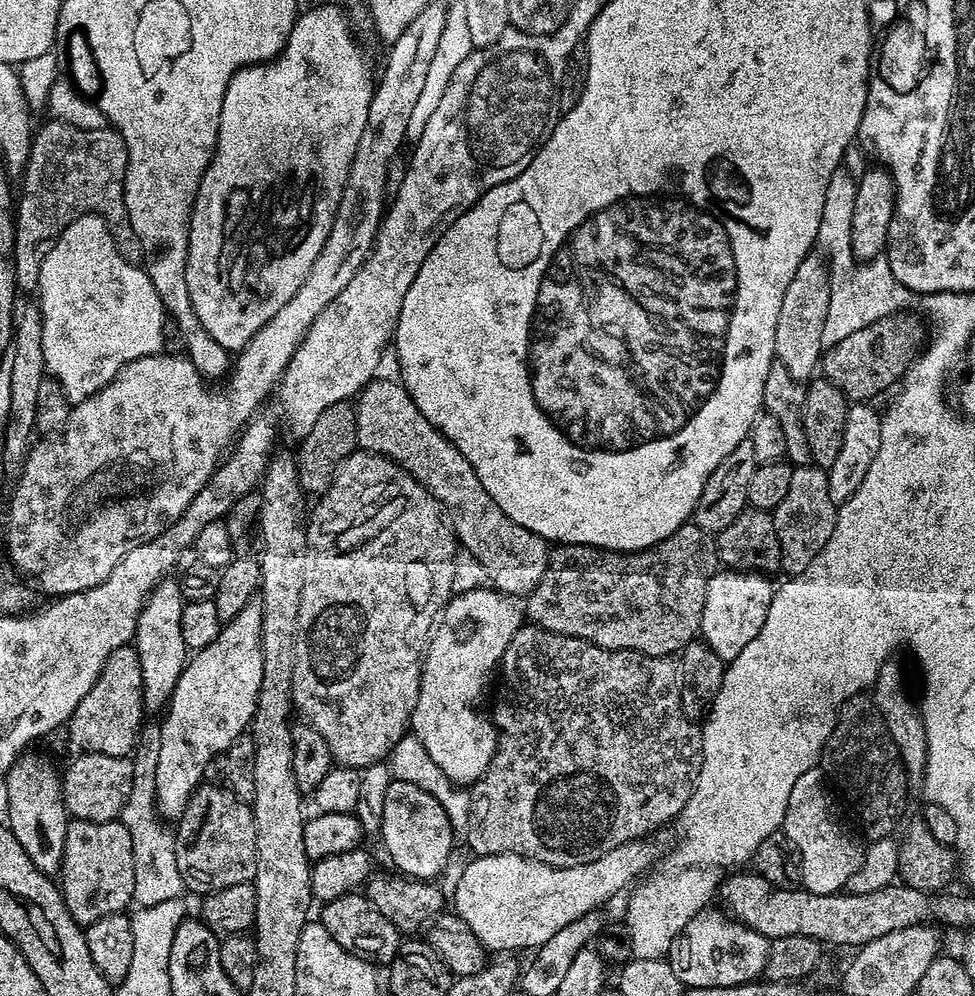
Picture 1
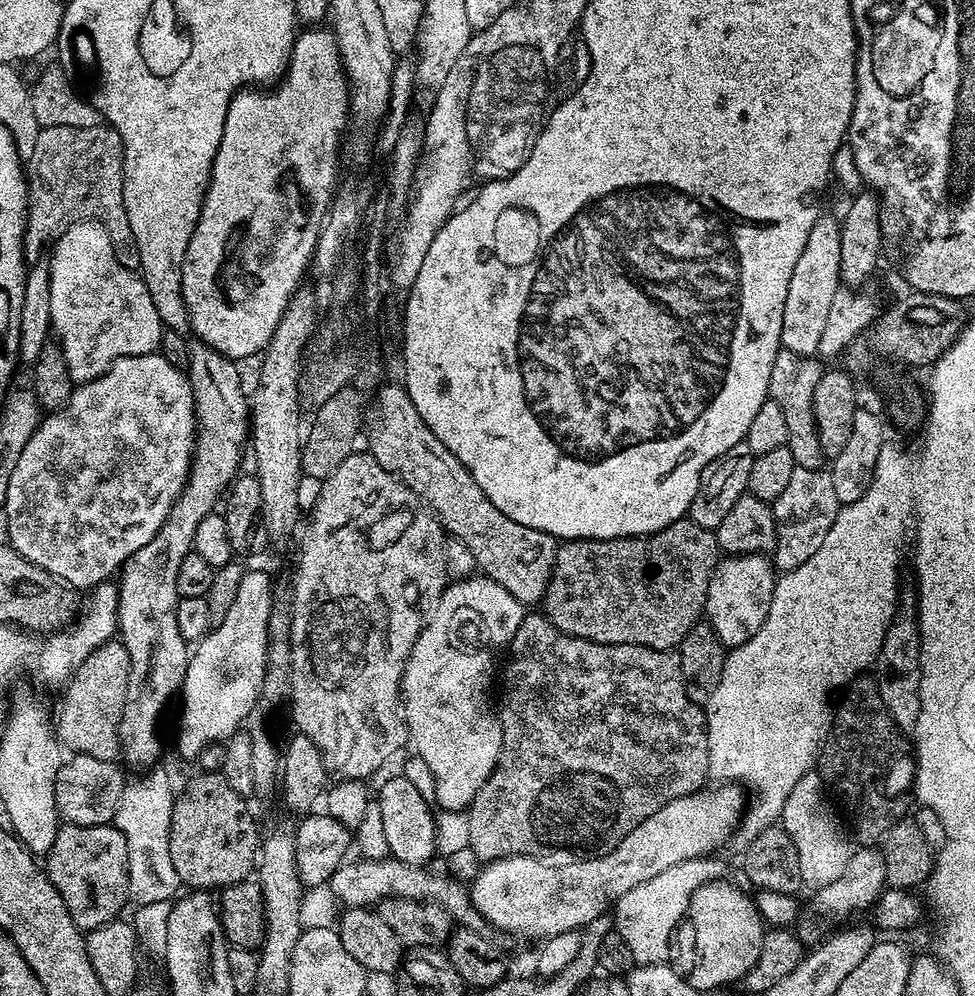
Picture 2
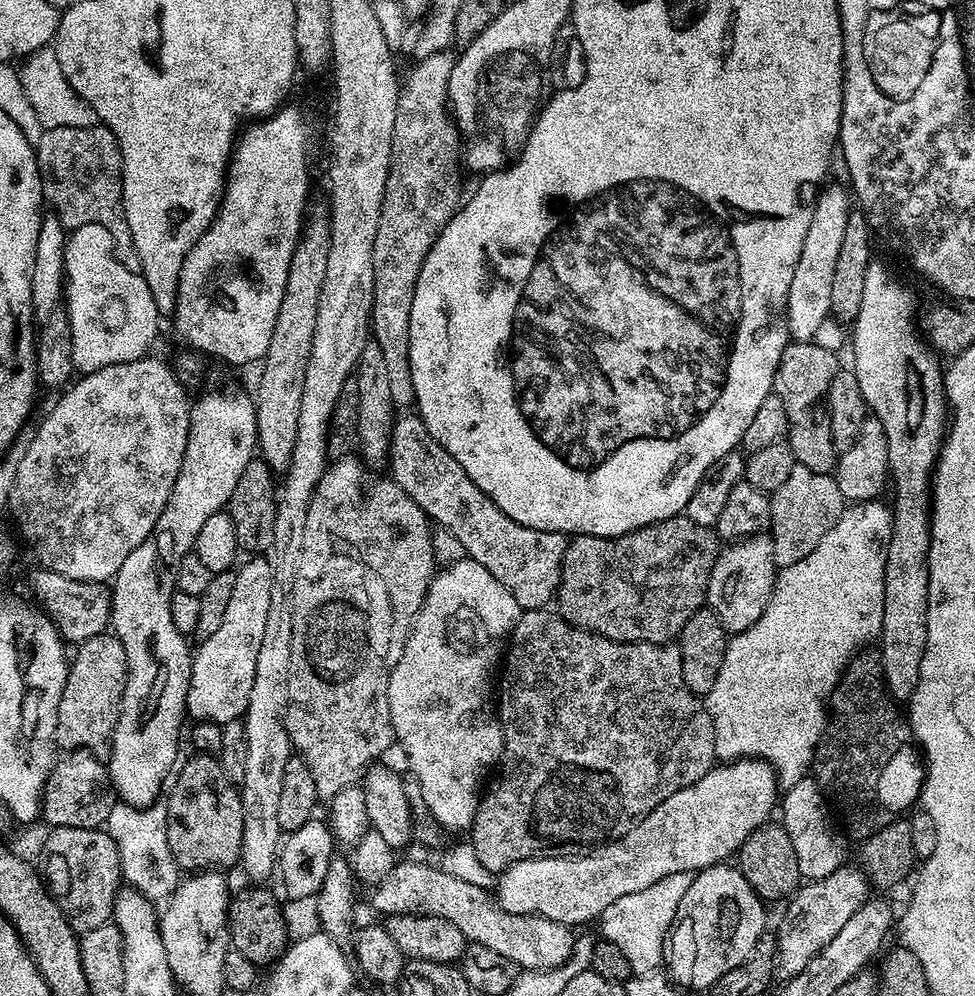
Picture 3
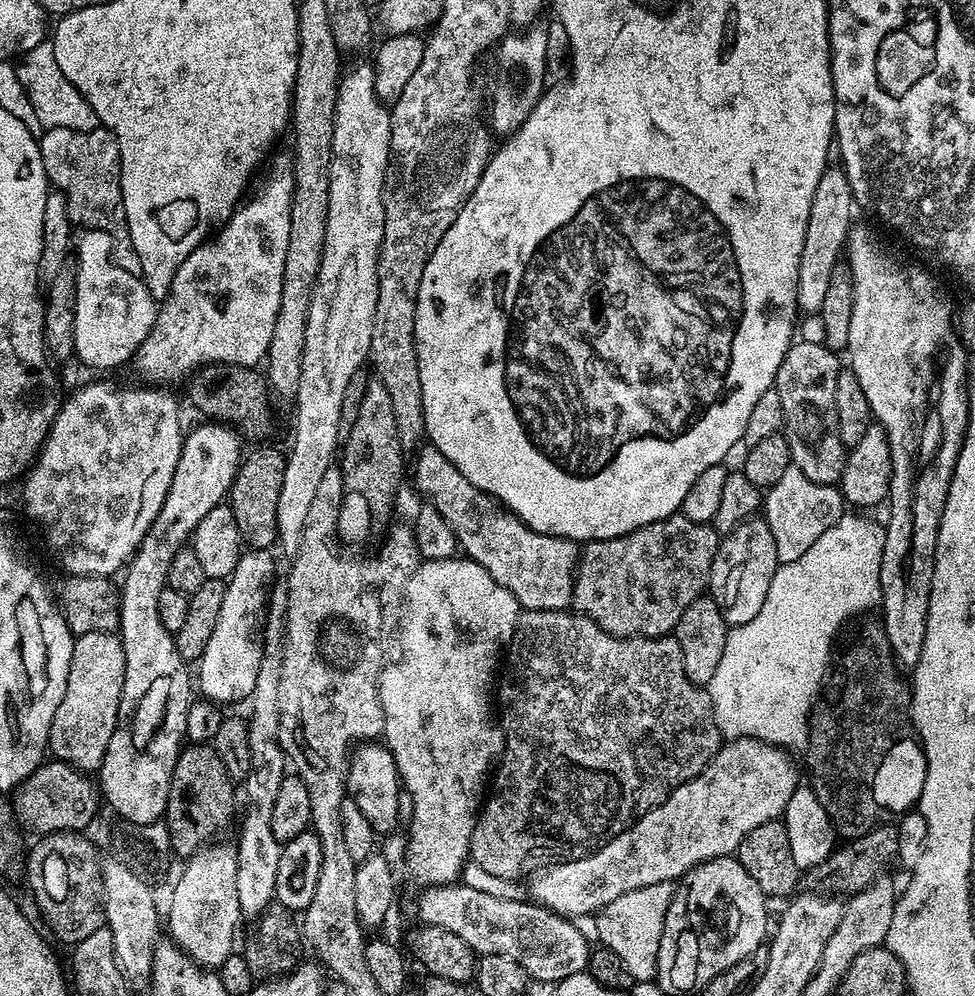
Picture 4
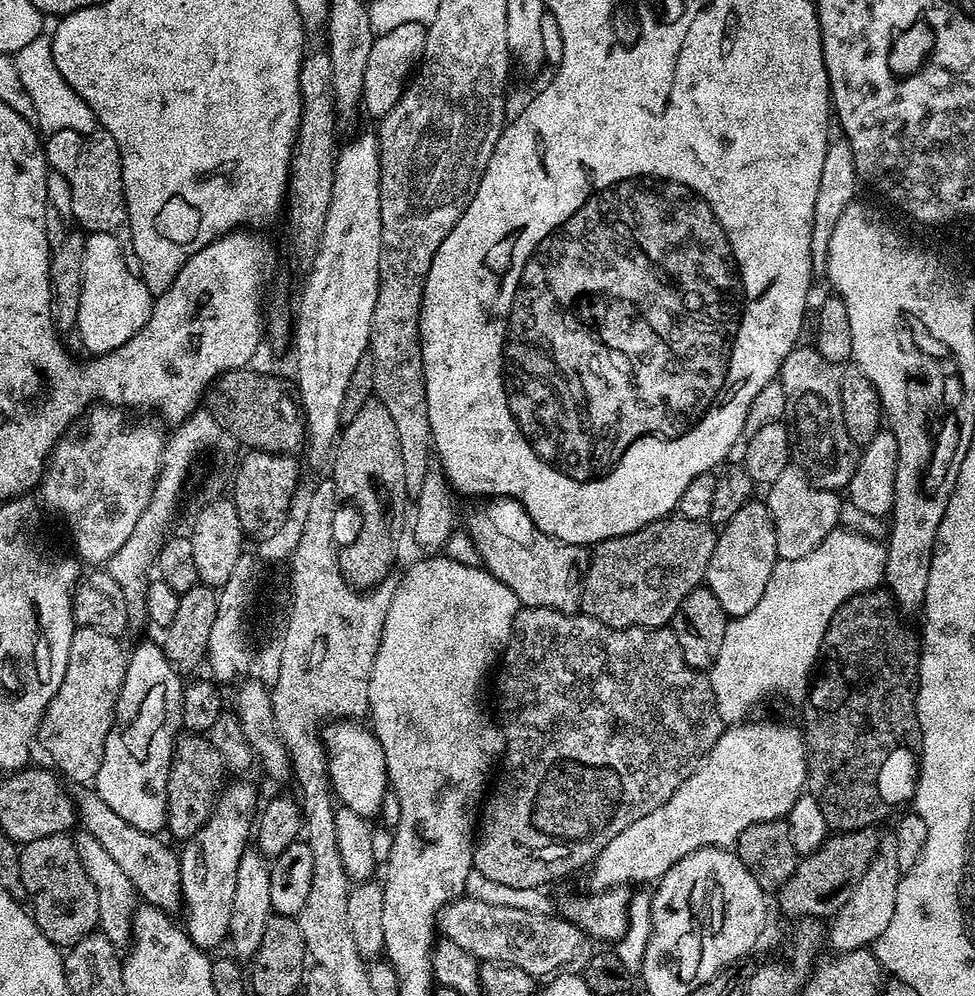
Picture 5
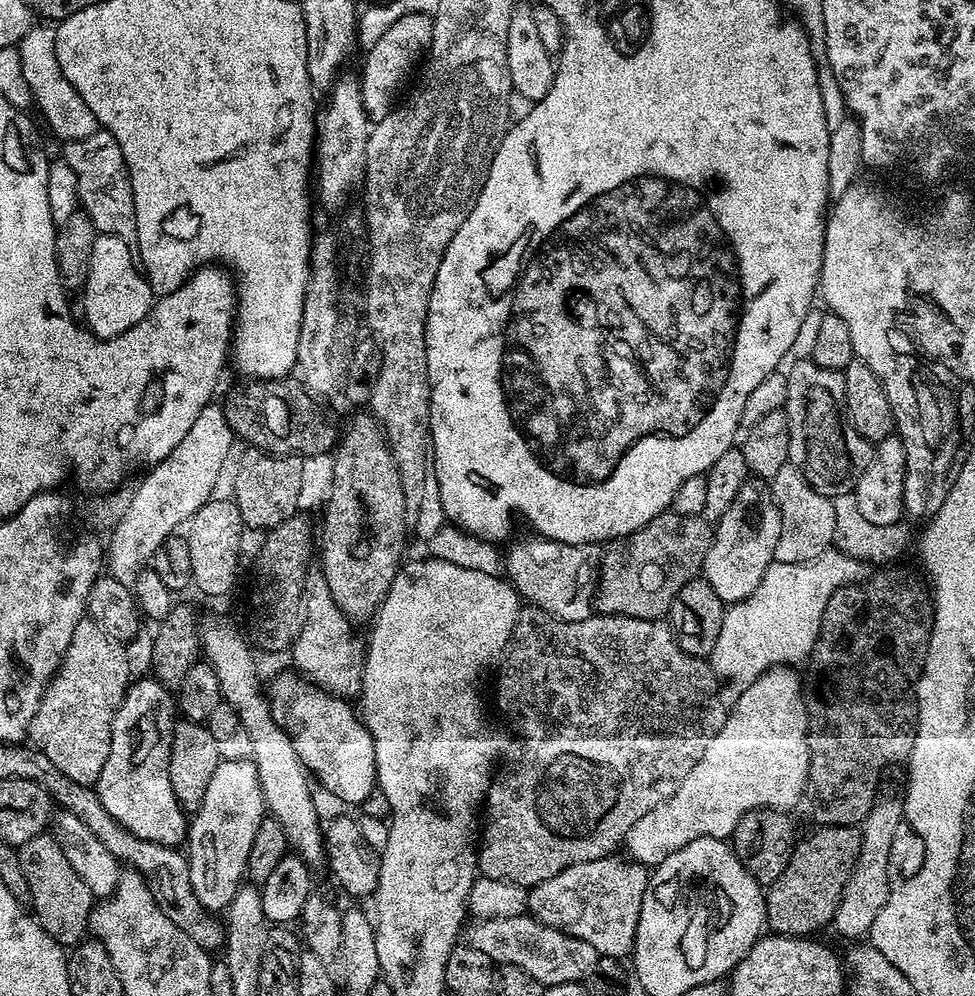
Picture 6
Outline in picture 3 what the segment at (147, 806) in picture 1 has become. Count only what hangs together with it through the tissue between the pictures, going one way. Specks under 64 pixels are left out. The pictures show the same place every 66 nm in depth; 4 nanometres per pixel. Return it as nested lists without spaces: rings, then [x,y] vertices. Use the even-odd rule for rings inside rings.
[[[118,800],[113,804],[104,825],[104,830],[118,846],[123,881],[153,902],[171,897],[180,881],[180,869],[170,854],[169,839],[166,838],[167,813],[168,807],[161,801],[146,808],[136,808]]]

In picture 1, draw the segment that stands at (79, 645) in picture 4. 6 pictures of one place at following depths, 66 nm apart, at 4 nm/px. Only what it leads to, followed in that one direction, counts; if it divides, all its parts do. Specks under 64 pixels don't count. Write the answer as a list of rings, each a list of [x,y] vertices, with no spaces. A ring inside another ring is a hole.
[[[125,646],[114,650],[97,681],[89,693],[78,703],[68,723],[72,728],[69,733],[71,742],[80,747],[81,753],[97,752],[111,756],[128,756],[138,744],[138,733],[142,728],[140,719],[146,716],[144,707],[144,683],[142,666],[138,662],[135,647]]]

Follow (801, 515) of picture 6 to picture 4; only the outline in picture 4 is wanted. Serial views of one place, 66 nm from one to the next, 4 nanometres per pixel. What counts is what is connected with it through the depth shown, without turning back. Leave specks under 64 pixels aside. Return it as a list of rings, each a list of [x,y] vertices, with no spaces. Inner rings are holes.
[[[795,466],[787,468],[782,478],[762,496],[762,519],[770,526],[770,534],[774,534],[774,550],[778,550],[780,564],[802,558],[845,512],[846,501],[836,484],[812,482]]]

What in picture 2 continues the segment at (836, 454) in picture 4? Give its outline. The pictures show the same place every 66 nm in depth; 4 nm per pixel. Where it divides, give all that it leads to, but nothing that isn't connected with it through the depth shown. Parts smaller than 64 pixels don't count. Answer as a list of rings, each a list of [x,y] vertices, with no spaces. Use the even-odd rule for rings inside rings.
[[[781,347],[780,352],[774,358],[774,370],[770,370],[768,394],[774,402],[778,402],[778,406],[782,406],[782,415],[786,417],[786,430],[788,431],[787,446],[798,468],[818,468],[826,460],[822,454],[822,446],[818,442],[816,419],[812,413],[814,390],[825,371],[819,362],[821,363],[819,359],[812,356],[799,356]]]

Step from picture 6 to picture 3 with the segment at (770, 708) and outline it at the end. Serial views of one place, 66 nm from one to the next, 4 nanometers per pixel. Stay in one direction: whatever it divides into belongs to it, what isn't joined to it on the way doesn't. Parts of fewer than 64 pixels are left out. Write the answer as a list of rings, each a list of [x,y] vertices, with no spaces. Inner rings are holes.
[[[745,758],[742,760],[733,760],[731,762],[717,763],[710,769],[705,776],[696,784],[692,784],[686,790],[678,790],[674,794],[670,794],[670,798],[666,798],[666,802],[662,802],[662,806],[658,806],[650,814],[646,814],[646,818],[642,818],[638,822],[638,826],[634,826],[622,838],[611,840],[603,848],[595,849],[587,854],[577,855],[575,858],[565,858],[560,854],[545,854],[539,858],[529,858],[512,864],[502,873],[499,873],[494,889],[494,899],[499,904],[502,910],[513,912],[514,914],[522,914],[523,916],[545,916],[559,924],[567,924],[569,926],[577,926],[576,924],[584,924],[587,920],[595,921],[603,914],[612,902],[622,898],[626,894],[635,894],[640,890],[646,890],[648,886],[653,886],[654,882],[658,882],[660,878],[666,878],[670,874],[682,874],[688,872],[695,874],[701,868],[713,868],[716,864],[725,863],[729,858],[735,857],[739,853],[740,848],[746,842],[746,838],[750,838],[750,834],[756,828],[762,827],[764,824],[769,823],[771,814],[773,815],[774,809],[778,804],[778,781],[776,772],[764,760],[755,758]]]

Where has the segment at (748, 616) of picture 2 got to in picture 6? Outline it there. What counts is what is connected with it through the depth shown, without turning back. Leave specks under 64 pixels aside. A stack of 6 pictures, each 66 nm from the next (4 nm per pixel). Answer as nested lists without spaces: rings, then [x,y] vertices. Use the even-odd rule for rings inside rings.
[[[760,482],[744,484],[730,502],[726,514],[715,521],[712,545],[702,569],[703,579],[714,586],[714,594],[718,594],[725,605],[737,604],[758,590],[762,574],[766,574],[766,570],[774,563],[778,534],[782,534],[782,518],[771,491]]]

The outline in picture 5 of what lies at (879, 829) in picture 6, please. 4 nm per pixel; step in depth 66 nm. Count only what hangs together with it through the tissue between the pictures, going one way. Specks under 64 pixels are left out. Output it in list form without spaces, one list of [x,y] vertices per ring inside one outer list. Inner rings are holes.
[[[888,834],[881,839],[878,850],[866,870],[858,886],[854,886],[854,894],[846,902],[846,906],[839,908],[835,916],[831,917],[830,927],[826,932],[827,943],[832,943],[837,953],[868,948],[875,945],[876,939],[894,918],[894,902],[898,902],[898,882],[902,869],[898,862],[898,846],[895,835]]]

